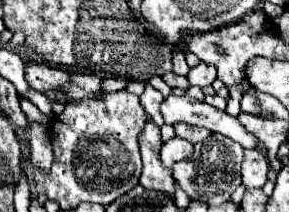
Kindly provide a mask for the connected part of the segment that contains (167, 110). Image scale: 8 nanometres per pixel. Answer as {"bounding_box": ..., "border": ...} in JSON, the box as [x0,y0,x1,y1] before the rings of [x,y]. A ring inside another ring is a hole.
{"bounding_box":[161,95,257,149],"border":[[[169,95],[161,103],[161,115],[167,125],[189,123],[195,127],[205,127],[211,133],[221,133],[221,135],[241,143],[243,149],[253,149],[257,143],[257,137],[247,133],[237,117],[231,117],[225,111],[219,111],[189,95],[183,95],[183,97]]]}

